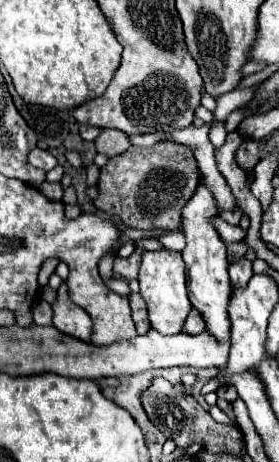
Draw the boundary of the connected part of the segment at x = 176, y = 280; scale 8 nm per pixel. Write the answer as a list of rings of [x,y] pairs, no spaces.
[[[172,250],[144,252],[138,280],[140,280],[140,294],[148,304],[150,326],[160,334],[178,334],[182,330],[188,312],[192,310],[192,304],[186,294],[186,272],[180,252]]]

